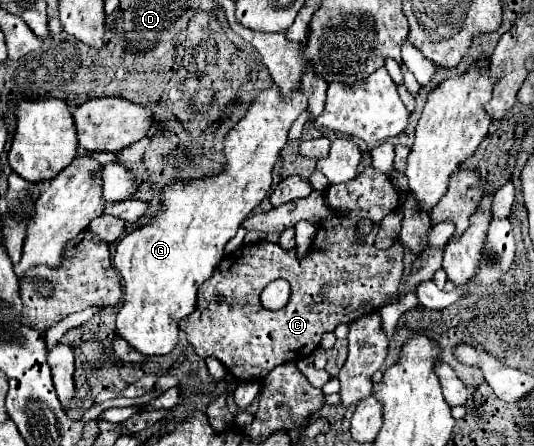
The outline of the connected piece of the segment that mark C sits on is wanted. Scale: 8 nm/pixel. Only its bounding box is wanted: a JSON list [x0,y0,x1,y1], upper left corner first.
[180,167,404,381]

